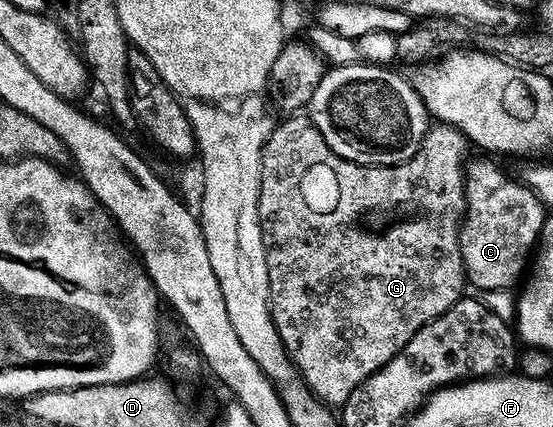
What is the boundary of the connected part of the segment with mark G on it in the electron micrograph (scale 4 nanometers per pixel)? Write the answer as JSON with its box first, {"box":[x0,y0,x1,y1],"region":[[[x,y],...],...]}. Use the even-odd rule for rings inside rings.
{"box":[258,116,468,408],"region":[[[290,116],[271,129],[268,140],[262,149],[262,183],[260,184],[260,200],[258,201],[258,219],[260,220],[260,228],[262,229],[262,239],[264,240],[264,248],[266,249],[266,263],[268,264],[268,284],[270,285],[270,318],[276,324],[276,332],[280,334],[280,340],[284,344],[286,354],[291,362],[294,363],[294,369],[298,371],[303,382],[310,387],[323,404],[331,408],[341,408],[346,405],[348,396],[352,396],[352,392],[362,382],[367,382],[380,368],[384,368],[388,364],[388,360],[392,360],[402,351],[408,344],[408,340],[412,340],[412,336],[416,336],[416,332],[420,332],[420,328],[424,324],[428,324],[433,318],[438,318],[441,314],[446,314],[448,308],[452,308],[452,304],[456,304],[458,299],[463,297],[464,286],[466,282],[466,269],[464,268],[464,260],[460,250],[460,236],[458,231],[462,229],[462,216],[466,213],[466,163],[468,161],[468,141],[454,126],[444,126],[434,124],[427,129],[426,134],[422,137],[422,143],[418,151],[410,157],[409,162],[401,162],[395,166],[361,166],[355,162],[344,160],[336,152],[332,152],[332,148],[328,148],[328,144],[324,140],[324,136],[320,136],[318,129],[314,127],[314,123],[306,116]]]}

